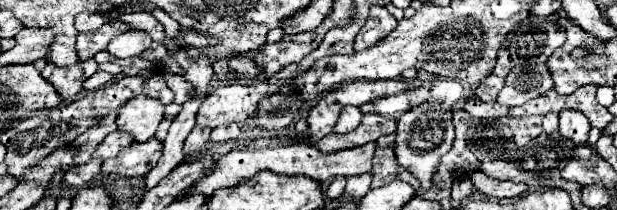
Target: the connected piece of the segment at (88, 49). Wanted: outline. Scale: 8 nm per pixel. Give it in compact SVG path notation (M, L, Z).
M108 21L104 23L100 29L96 31L88 31L88 33L80 33L76 39L76 51L78 51L78 59L90 59L94 57L98 51L104 51L106 45L120 33L126 33L130 27L124 25L122 21Z

